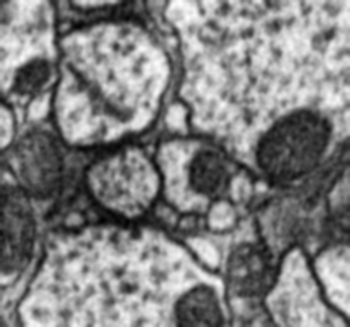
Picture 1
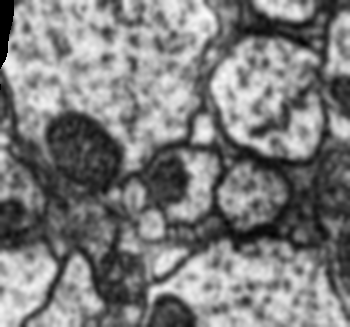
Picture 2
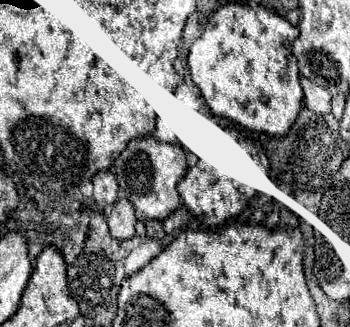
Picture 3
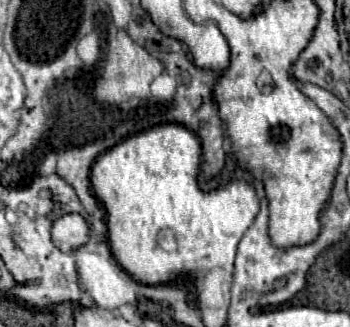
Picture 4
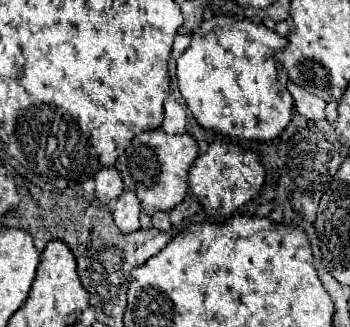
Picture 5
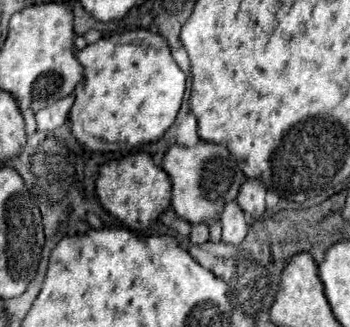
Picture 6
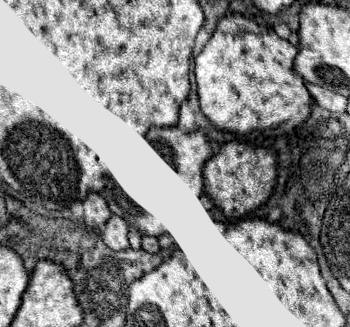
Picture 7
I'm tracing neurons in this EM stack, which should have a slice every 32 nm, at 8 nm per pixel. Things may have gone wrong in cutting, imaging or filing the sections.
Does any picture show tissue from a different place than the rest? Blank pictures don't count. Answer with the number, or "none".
4

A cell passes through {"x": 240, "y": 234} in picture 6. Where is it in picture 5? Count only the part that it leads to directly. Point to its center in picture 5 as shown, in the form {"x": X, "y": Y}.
{"x": 128, "y": 210}

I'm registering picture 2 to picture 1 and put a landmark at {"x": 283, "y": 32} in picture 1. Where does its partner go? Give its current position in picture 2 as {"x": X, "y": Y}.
{"x": 100, "y": 38}

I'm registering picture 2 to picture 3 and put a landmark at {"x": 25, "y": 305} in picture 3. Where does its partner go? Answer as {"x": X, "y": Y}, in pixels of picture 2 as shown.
{"x": 55, "y": 300}

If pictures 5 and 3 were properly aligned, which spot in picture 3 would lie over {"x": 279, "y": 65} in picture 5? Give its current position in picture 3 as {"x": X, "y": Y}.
{"x": 289, "y": 55}

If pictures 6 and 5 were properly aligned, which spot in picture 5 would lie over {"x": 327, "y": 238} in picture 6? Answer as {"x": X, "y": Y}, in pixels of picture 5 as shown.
{"x": 33, "y": 223}

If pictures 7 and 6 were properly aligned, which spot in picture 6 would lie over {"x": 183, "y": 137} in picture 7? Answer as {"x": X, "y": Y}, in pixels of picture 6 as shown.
{"x": 190, "y": 150}

